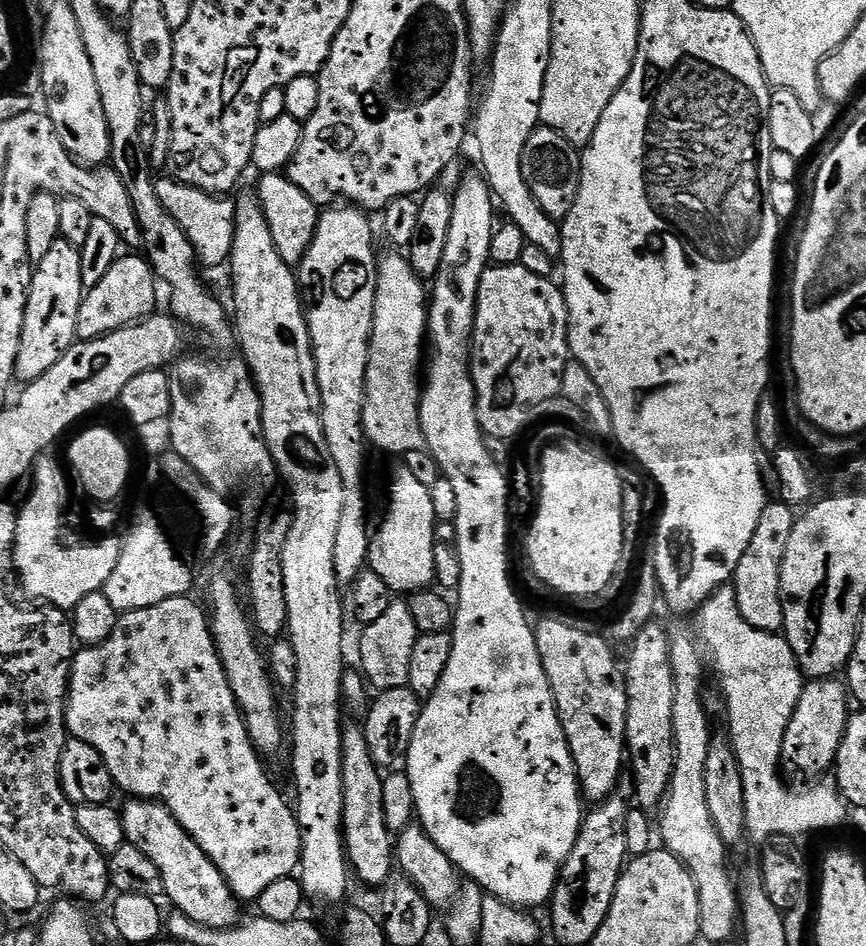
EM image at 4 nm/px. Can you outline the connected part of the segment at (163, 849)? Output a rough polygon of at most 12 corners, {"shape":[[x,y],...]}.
{"shape":[[154,800],[122,808],[125,841],[158,866],[164,896],[207,928],[241,923],[241,901]]}

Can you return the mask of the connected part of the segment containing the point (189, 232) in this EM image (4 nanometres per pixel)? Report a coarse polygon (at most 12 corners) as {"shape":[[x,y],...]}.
{"shape":[[157,179],[201,265],[232,258],[236,201]]}

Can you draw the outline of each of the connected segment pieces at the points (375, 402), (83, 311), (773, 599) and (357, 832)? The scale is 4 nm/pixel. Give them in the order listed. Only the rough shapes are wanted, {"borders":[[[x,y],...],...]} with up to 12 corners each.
{"borders":[[[379,257],[364,434],[423,453],[425,281]],[[121,255],[78,310],[77,337],[97,340],[155,313],[158,281]],[[770,502],[730,587],[754,630],[783,633],[782,558],[798,516]],[[344,724],[344,850],[373,890],[394,871],[384,776]]]}

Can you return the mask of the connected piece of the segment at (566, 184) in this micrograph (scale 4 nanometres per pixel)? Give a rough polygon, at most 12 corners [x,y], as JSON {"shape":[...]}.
{"shape":[[536,128],[522,178],[557,222],[578,198],[581,159],[560,132]]}

